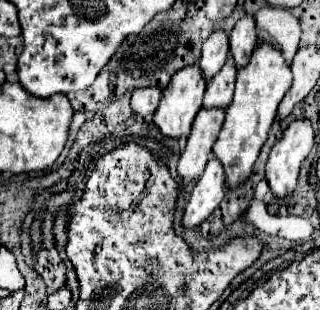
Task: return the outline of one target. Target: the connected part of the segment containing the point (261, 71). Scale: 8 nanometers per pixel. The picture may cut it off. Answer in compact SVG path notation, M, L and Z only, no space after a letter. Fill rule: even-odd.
M267 42L259 44L253 50L251 60L243 68L237 70L235 94L227 108L225 124L223 124L219 138L213 146L213 154L225 164L227 190L235 190L239 186L239 182L249 178L251 168L253 168L253 164L261 152L261 146L267 140L269 128L275 120L277 106L283 100L283 96L287 94L287 90L291 88L291 80L293 80L293 76L291 76L289 64L281 56L281 52Z

